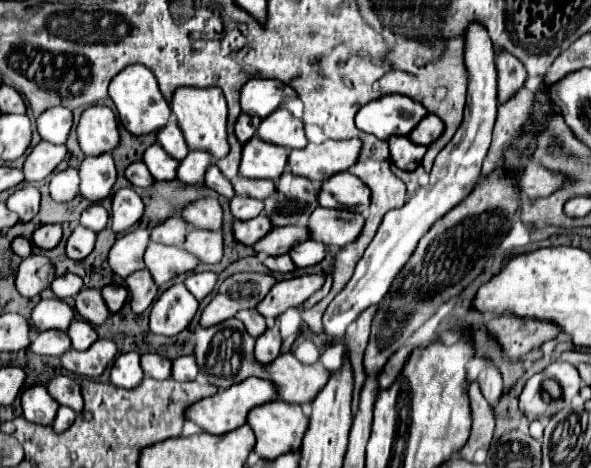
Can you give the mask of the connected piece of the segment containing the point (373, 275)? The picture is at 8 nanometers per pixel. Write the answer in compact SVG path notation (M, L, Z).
M472 21L466 27L464 35L464 63L468 71L468 93L466 93L466 109L464 109L464 121L452 141L438 153L434 167L430 171L430 181L424 187L418 187L416 193L404 203L400 209L388 211L388 215L382 219L382 225L368 245L364 257L358 261L352 279L348 285L334 297L334 301L328 305L322 323L324 333L328 335L328 343L334 343L336 339L346 335L346 329L350 323L358 319L358 315L384 299L384 295L390 291L394 279L404 269L408 259L412 257L416 245L420 239L430 231L430 227L442 219L450 209L454 209L468 191L472 189L472 183L482 175L482 161L488 153L490 139L492 139L492 127L496 121L496 107L498 107L498 95L496 95L496 65L494 65L494 47L490 41L490 35L480 21Z

